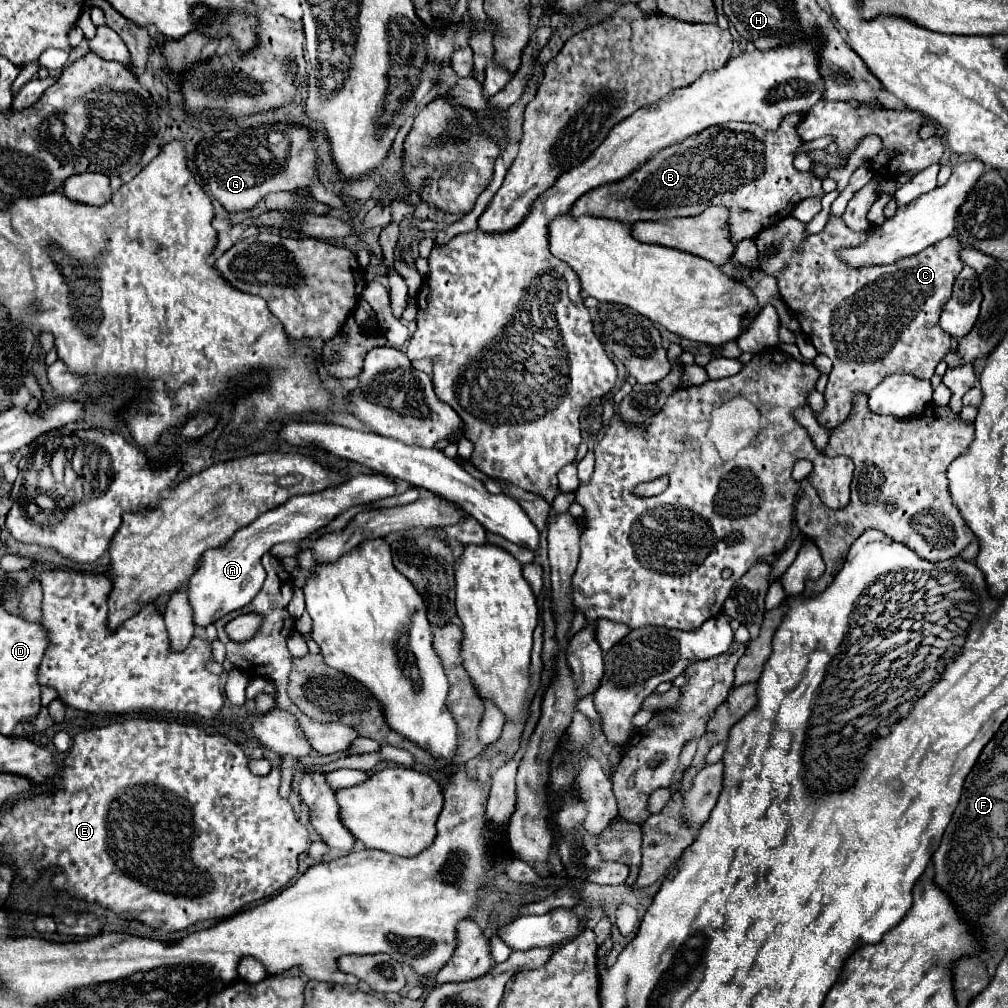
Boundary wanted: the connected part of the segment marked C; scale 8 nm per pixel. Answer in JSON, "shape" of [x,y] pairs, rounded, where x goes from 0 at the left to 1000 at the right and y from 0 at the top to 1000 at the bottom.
{"shape":[[[822,213],[818,227],[809,233],[803,233],[799,221],[789,215],[779,215],[751,233],[753,269],[771,277],[775,297],[791,314],[795,328],[807,340],[811,350],[816,350],[826,358],[826,368],[818,386],[820,404],[814,412],[811,412],[811,418],[818,426],[834,422],[846,406],[848,392],[862,392],[864,386],[868,386],[880,372],[900,370],[910,376],[924,376],[930,360],[943,346],[943,332],[932,324],[932,313],[939,297],[943,297],[947,275],[955,267],[955,257],[951,255],[955,245],[951,237],[939,235],[912,253],[890,257],[886,263],[844,265],[830,255],[830,249],[852,245],[852,241],[858,241],[864,231],[864,225],[854,231],[844,229],[832,213]]]}

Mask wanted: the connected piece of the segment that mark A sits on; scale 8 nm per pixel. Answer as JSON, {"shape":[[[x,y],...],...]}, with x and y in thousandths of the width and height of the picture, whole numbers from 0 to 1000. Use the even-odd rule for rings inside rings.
{"shape":[[[352,471],[350,475],[342,477],[340,481],[324,483],[324,485],[309,489],[309,491],[289,493],[285,499],[281,499],[269,507],[263,507],[251,519],[237,525],[225,541],[221,541],[219,545],[201,549],[201,553],[195,561],[195,566],[189,570],[188,580],[186,580],[186,590],[188,590],[189,604],[191,604],[191,618],[205,622],[215,612],[225,610],[225,608],[249,598],[263,576],[263,564],[259,564],[259,553],[273,539],[299,537],[307,529],[311,529],[316,523],[330,517],[336,509],[344,507],[346,503],[370,499],[374,495],[382,495],[388,491],[392,491],[390,475],[386,475],[382,471]]]}

